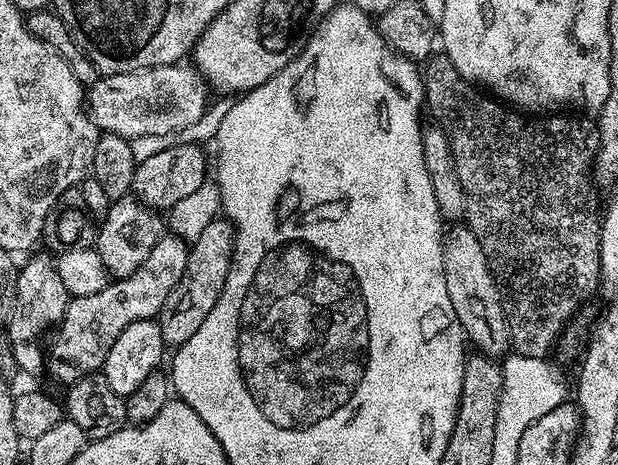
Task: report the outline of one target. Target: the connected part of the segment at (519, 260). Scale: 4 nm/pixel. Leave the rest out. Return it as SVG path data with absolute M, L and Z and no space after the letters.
M433 54L429 56L426 63L422 68L422 75L424 77L424 98L426 101L427 111L432 111L432 116L435 123L441 130L446 134L446 138L450 142L450 150L454 154L454 166L458 170L458 182L462 182L462 190L464 191L464 197L466 198L466 210L464 211L464 220L466 221L466 226L474 234L474 238L478 238L478 242L482 246L482 254L486 256L486 262L490 266L492 271L492 276L496 280L497 284L500 285L500 290L502 293L502 299L504 301L504 313L508 319L508 325L510 326L510 334L512 335L512 346L511 351L518 356L525 356L526 358L545 358L549 355L548 351L555 349L557 347L558 341L565 328L569 327L572 315L580 308L580 303L583 300L588 300L596 292L596 287L601 287L602 277L600 274L600 230L602 227L601 217L598 215L598 208L596 212L596 196L592 193L592 188L594 189L594 165L596 163L596 151L600 148L600 135L596 129L596 120L592 118L585 118L580 114L552 114L547 118L548 120L536 120L540 118L533 118L528 114L521 114L519 111L513 110L511 107L505 106L501 101L493 98L487 91L477 88L475 85L469 83L468 80L463 80L458 74L458 70L454 70L454 64L450 62L448 56L443 54Z

